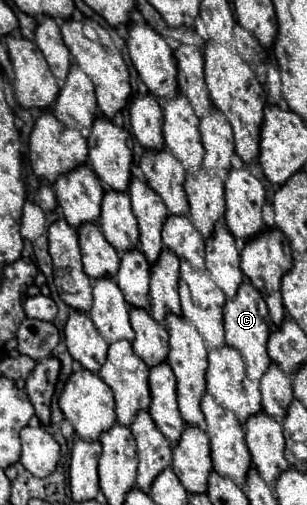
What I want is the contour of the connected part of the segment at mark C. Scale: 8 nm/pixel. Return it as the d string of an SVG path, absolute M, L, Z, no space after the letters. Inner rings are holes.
M244 281L240 285L240 289L236 291L234 299L226 301L224 329L226 329L226 345L240 351L240 355L244 357L244 363L246 363L246 375L252 381L258 381L270 365L270 357L266 353L266 341L268 341L272 323L270 323L270 313L268 313L266 301L262 299L262 293L250 281Z

